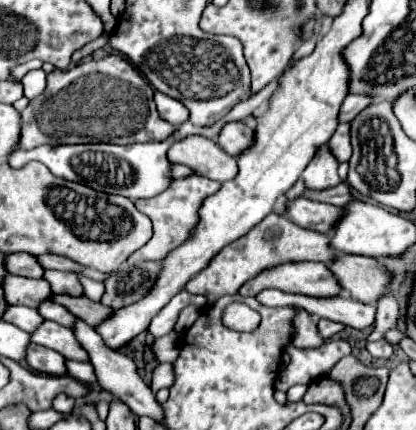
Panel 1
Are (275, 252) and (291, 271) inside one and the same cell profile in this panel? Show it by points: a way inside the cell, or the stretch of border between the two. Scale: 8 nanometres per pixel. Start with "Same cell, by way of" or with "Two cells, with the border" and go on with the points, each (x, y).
Two cells, with the border (238, 293), (238, 290), (248, 280), (263, 272), (266, 268), (271, 268), (278, 264), (314, 261), (323, 262), (328, 265)

